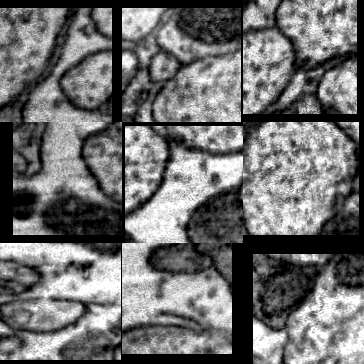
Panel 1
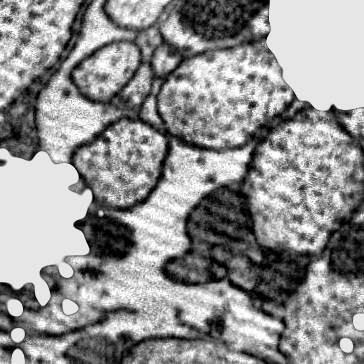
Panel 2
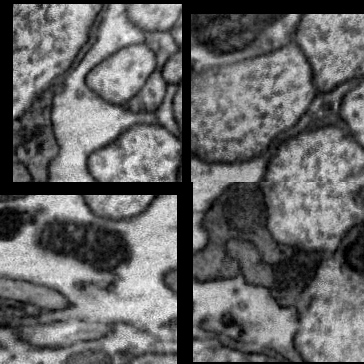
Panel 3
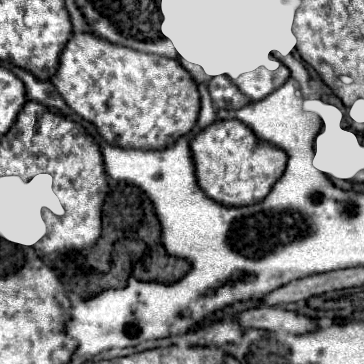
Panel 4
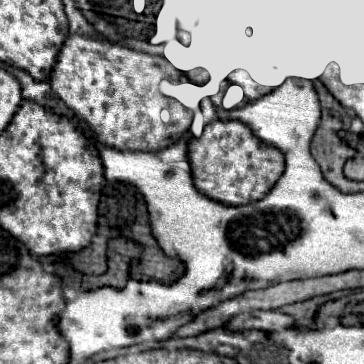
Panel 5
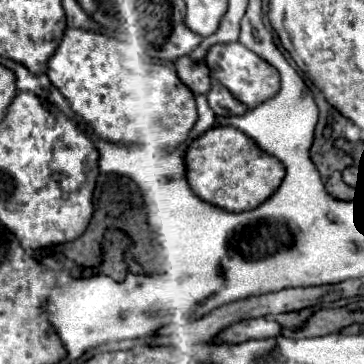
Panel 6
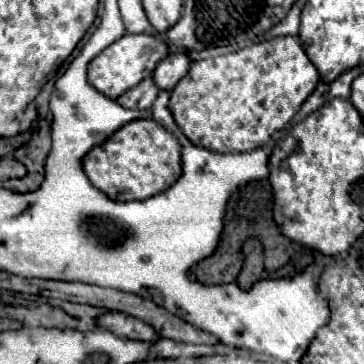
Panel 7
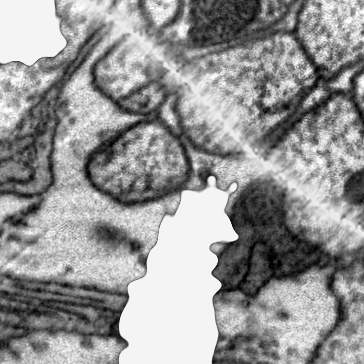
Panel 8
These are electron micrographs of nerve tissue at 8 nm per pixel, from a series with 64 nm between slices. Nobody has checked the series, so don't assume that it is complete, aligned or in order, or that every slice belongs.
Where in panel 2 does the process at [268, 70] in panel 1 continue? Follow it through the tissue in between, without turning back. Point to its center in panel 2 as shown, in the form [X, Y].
[219, 100]

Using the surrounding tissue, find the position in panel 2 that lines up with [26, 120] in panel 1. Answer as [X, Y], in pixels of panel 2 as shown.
[36, 112]

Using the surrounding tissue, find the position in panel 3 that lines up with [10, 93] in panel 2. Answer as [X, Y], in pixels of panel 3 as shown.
[23, 97]

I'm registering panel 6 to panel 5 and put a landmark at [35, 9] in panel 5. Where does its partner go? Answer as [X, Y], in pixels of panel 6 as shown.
[34, 2]

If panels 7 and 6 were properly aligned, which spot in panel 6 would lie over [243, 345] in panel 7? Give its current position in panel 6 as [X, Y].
[119, 338]

